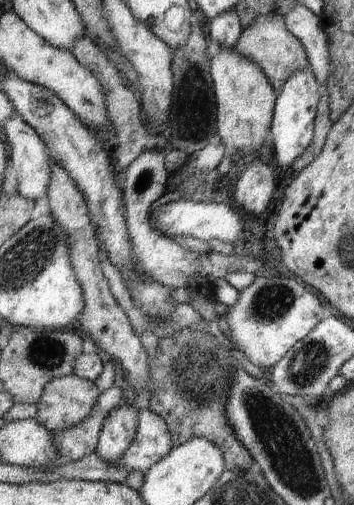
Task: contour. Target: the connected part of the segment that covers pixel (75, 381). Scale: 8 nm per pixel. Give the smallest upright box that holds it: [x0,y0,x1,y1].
[35,375,99,434]

